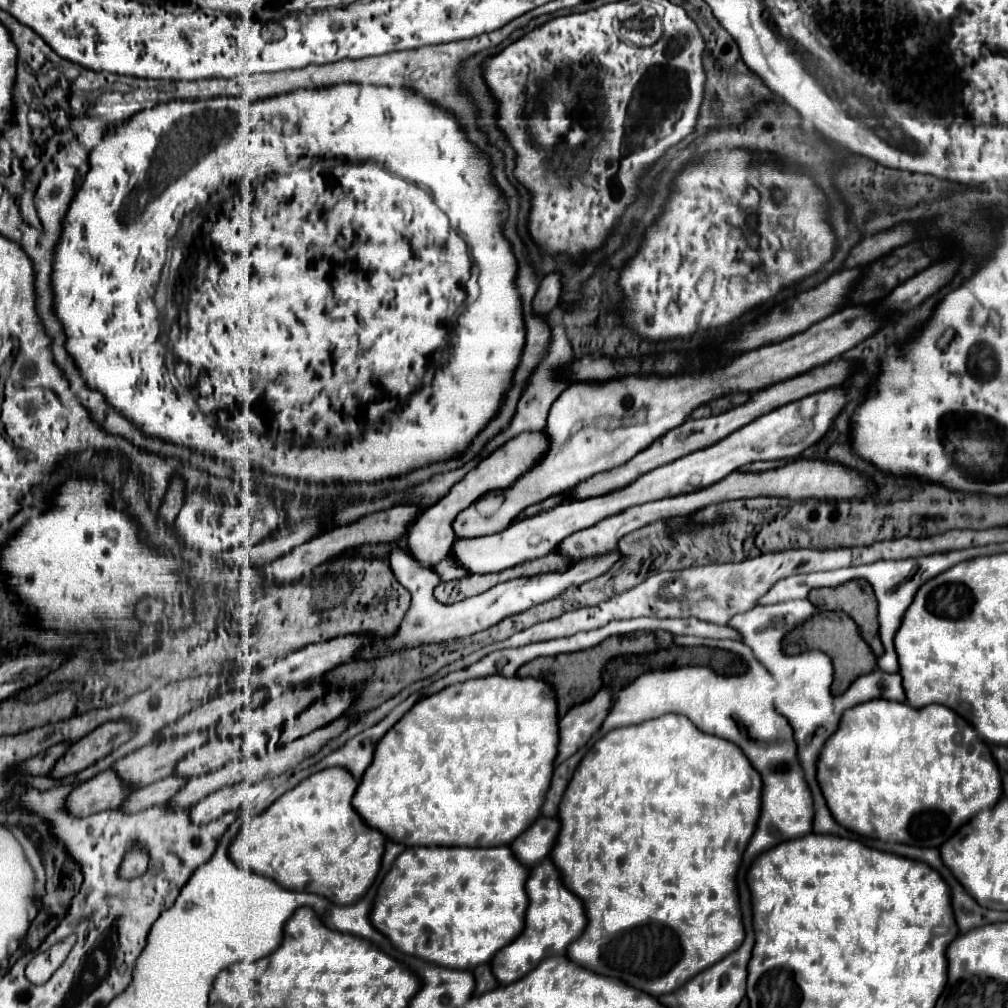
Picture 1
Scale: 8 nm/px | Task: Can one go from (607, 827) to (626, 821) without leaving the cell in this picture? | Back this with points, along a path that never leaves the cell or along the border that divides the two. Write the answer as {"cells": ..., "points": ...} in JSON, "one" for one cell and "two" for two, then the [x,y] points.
{"cells":"one","points":[[616,826]]}

